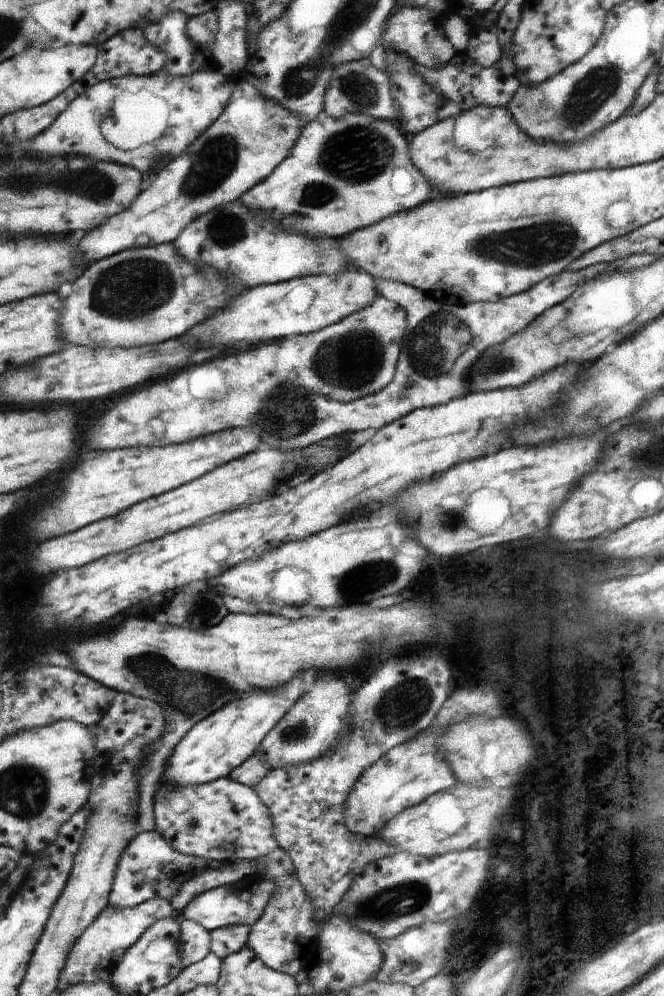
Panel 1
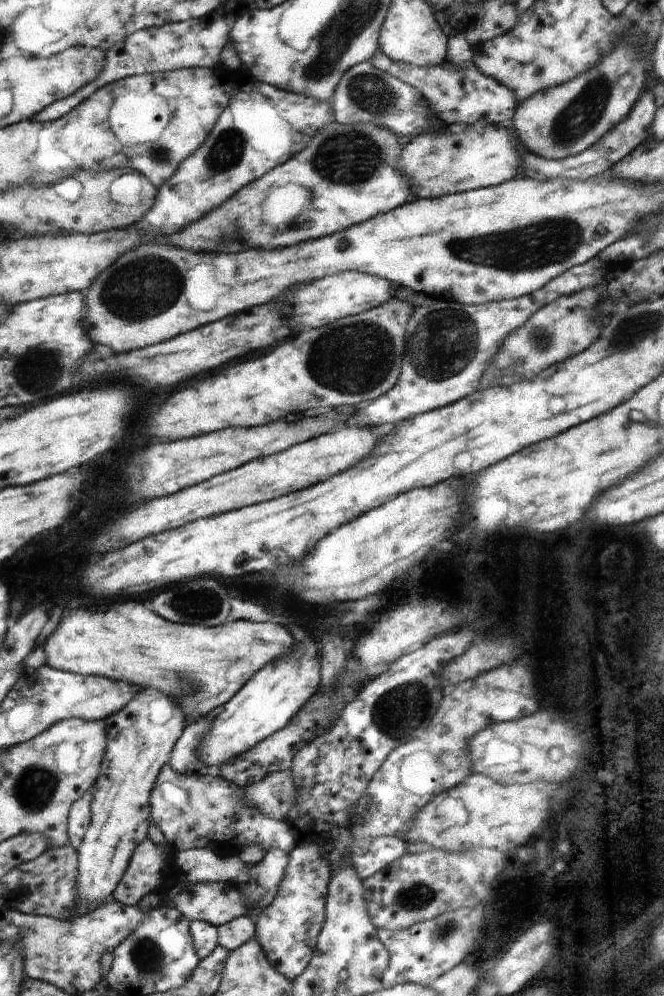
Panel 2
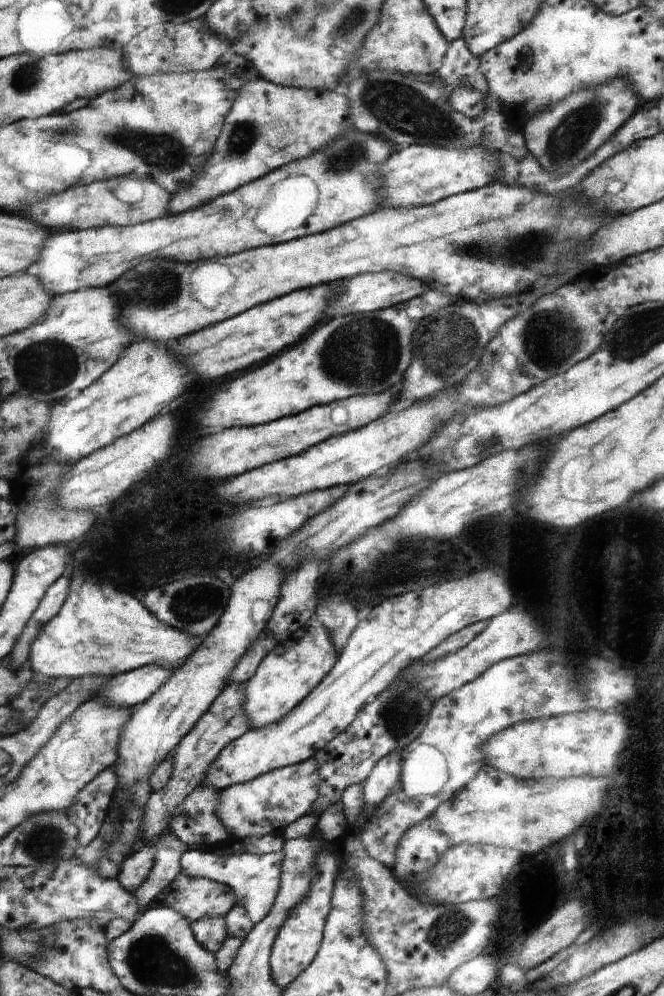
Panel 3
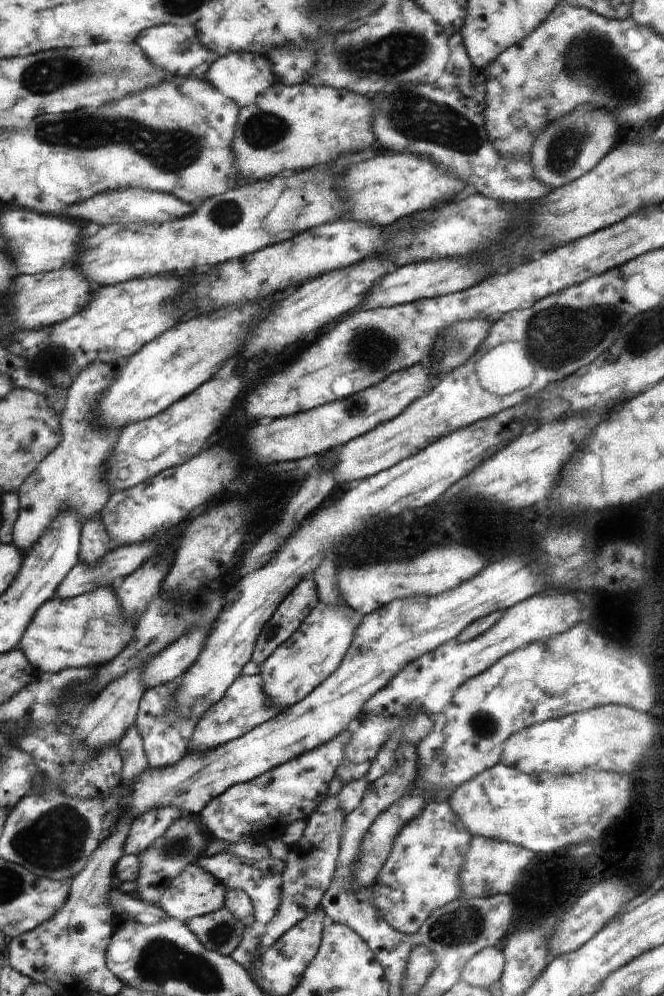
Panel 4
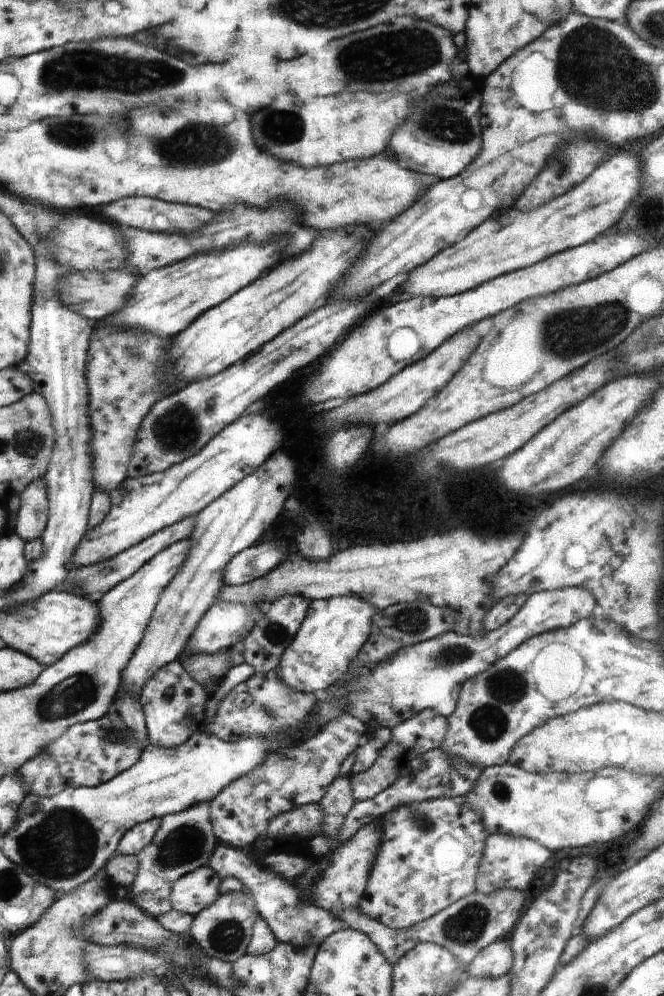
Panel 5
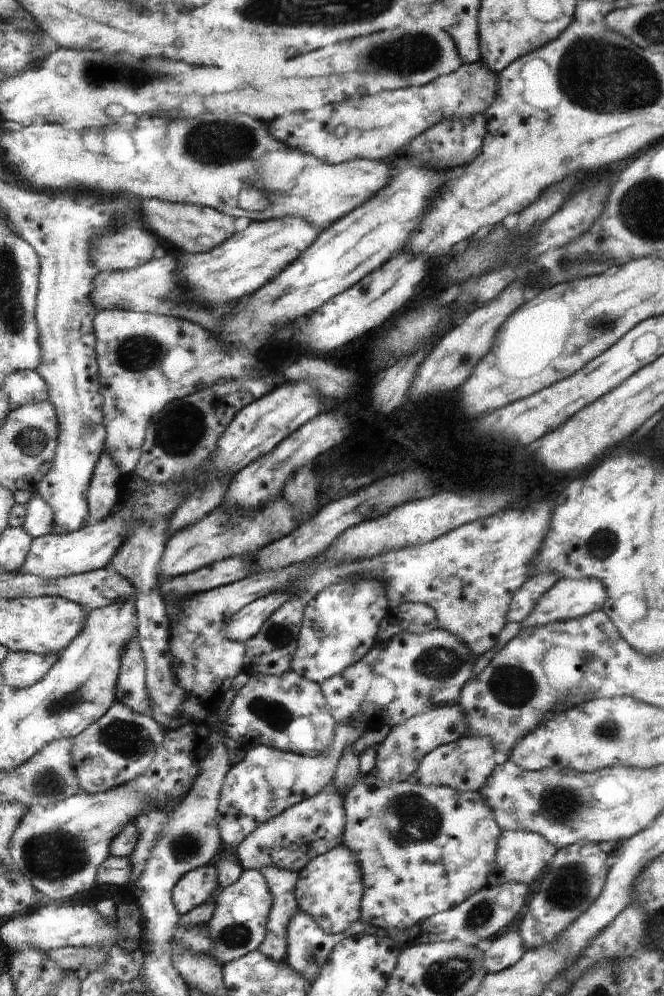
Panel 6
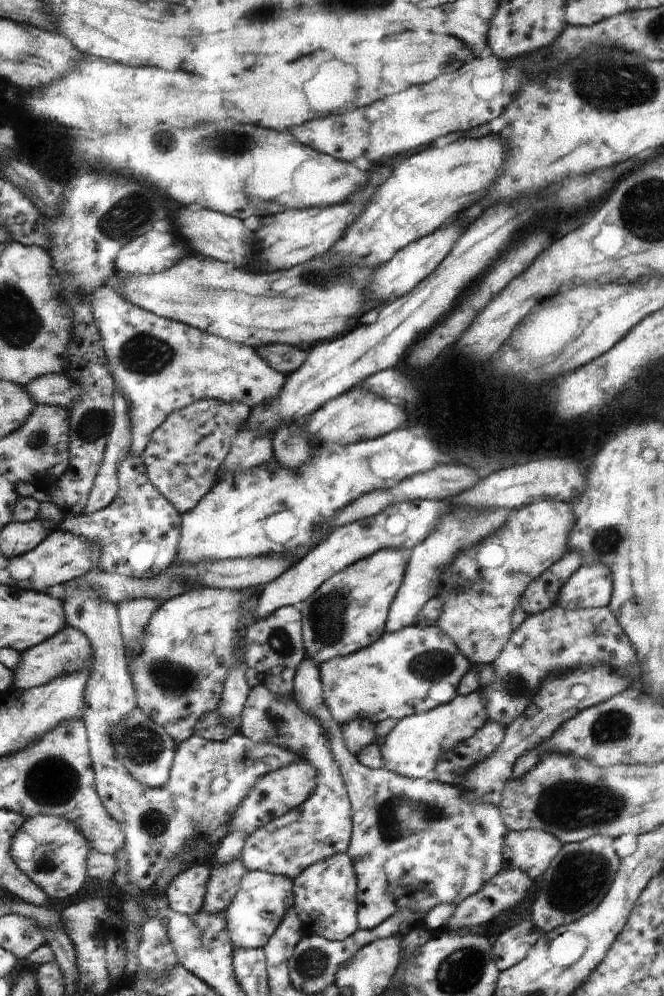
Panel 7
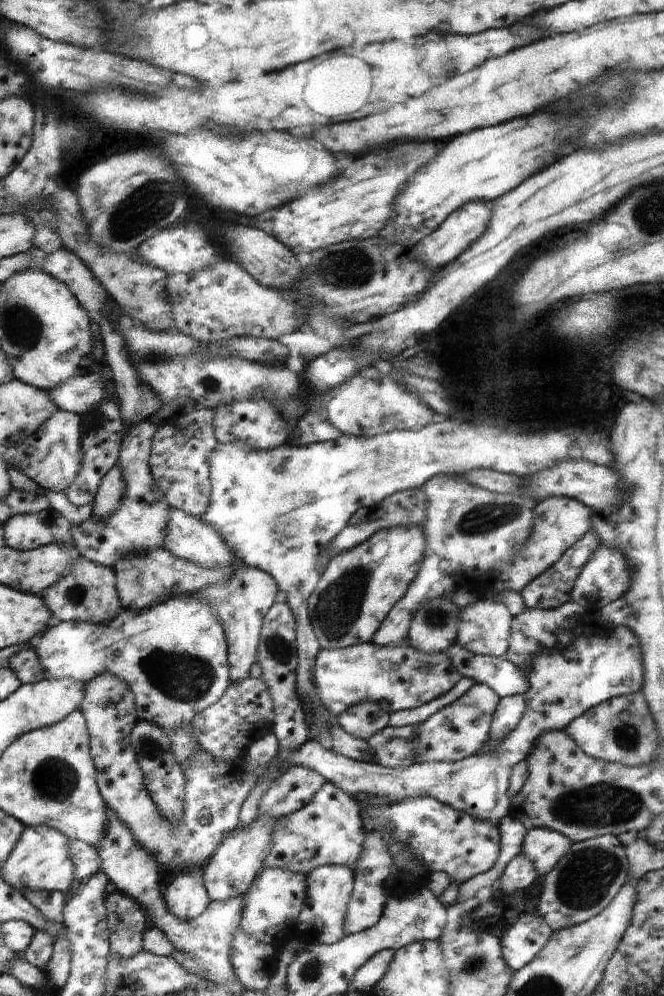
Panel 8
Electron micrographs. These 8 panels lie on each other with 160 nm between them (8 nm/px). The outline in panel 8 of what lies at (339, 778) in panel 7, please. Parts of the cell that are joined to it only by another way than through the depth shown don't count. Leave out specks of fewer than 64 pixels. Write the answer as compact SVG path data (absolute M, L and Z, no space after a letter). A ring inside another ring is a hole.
M326 782L302 809L277 820L275 845L266 858L264 868L278 867L307 875L322 865L340 865L354 872L363 854L365 838L359 804L334 783Z

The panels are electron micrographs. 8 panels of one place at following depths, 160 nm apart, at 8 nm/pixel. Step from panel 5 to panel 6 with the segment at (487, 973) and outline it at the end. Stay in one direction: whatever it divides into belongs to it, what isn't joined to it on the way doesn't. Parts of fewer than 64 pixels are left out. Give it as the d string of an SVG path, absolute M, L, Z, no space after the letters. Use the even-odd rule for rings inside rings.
M507 932L490 939L490 948L483 952L483 965L488 973L497 973L517 963L527 950L519 932Z

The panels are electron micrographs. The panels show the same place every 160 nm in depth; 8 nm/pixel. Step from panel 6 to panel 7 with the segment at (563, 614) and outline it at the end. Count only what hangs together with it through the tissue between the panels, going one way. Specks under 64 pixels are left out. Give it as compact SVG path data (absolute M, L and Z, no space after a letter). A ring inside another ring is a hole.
M582 565L561 588L556 604L565 609L608 607L614 592L614 579L608 566Z

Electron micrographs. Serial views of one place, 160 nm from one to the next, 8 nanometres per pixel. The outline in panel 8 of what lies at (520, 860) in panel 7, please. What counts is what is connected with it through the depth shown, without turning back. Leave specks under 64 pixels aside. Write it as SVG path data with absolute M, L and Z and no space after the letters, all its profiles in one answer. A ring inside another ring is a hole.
M530 829L523 842L524 853L540 874L548 874L570 848L573 842L567 835L545 829Z

